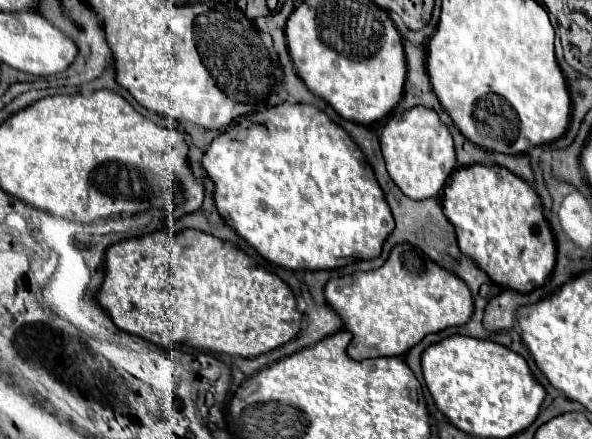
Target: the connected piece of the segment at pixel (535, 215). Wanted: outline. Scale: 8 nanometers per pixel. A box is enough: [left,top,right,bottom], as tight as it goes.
[444,166,556,294]

